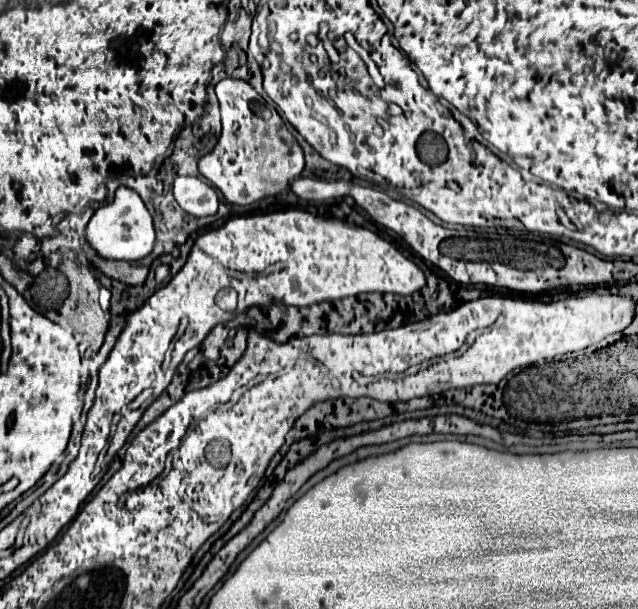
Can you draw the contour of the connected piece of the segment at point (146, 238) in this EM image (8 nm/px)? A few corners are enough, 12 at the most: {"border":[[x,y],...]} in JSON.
{"border":[[126,186],[86,226],[106,260],[152,252],[152,216]]}

